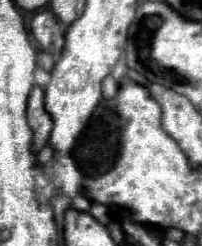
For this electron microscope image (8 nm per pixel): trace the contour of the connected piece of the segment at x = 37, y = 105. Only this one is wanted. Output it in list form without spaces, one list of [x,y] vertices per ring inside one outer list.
[[[37,85],[33,87],[31,95],[29,95],[29,103],[27,103],[27,123],[33,129],[33,143],[31,143],[31,151],[39,153],[41,147],[47,143],[53,121],[47,115],[45,107],[43,107],[43,89]]]

